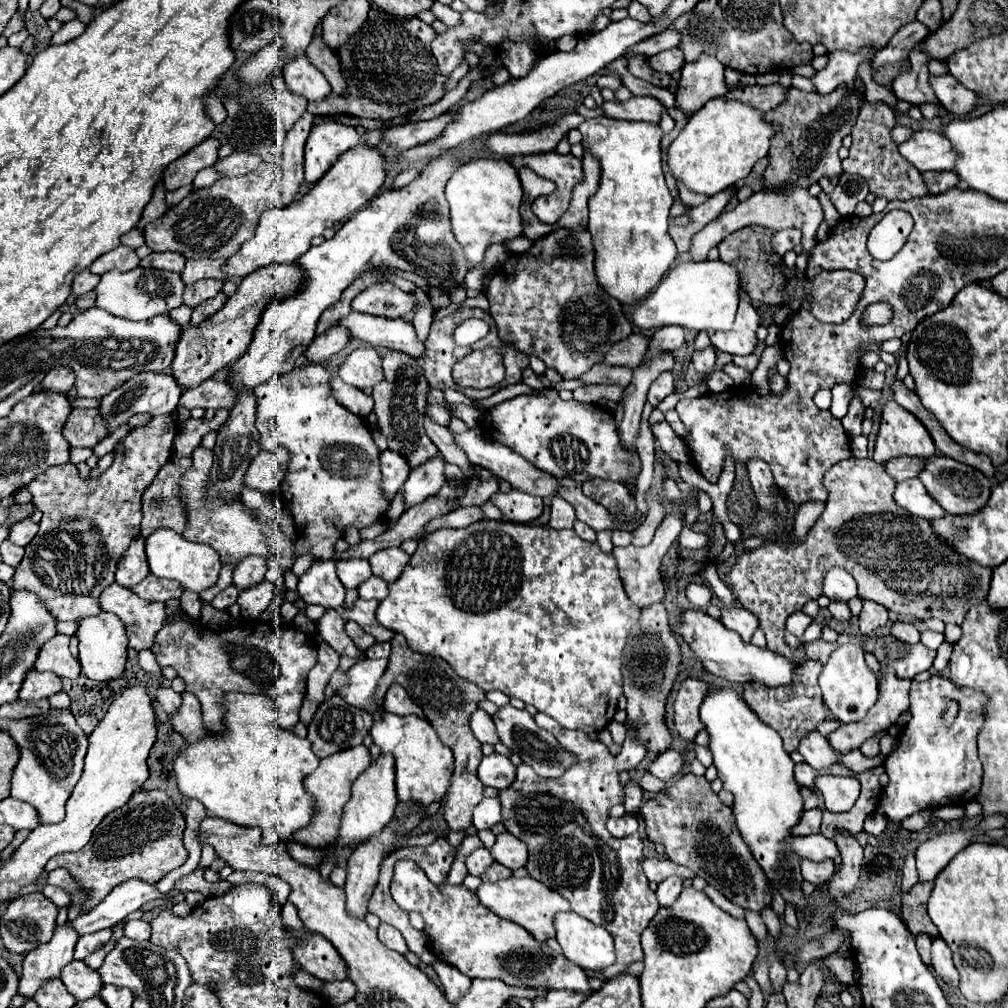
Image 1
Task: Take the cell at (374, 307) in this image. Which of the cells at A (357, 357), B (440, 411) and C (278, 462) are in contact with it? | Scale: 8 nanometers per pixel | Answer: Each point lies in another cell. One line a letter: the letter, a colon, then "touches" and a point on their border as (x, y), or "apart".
A: apart
B: apart
C: apart

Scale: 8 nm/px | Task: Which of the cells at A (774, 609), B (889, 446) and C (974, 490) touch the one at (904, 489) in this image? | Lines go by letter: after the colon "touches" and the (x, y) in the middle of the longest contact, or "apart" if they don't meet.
A: touches (904, 508)
B: apart
C: touches (930, 495)

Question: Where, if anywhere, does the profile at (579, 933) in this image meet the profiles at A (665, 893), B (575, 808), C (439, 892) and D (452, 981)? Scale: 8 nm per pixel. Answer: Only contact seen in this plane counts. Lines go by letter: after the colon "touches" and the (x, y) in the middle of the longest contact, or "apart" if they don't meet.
A: apart
B: touches (605, 930)
C: touches (574, 962)
D: apart

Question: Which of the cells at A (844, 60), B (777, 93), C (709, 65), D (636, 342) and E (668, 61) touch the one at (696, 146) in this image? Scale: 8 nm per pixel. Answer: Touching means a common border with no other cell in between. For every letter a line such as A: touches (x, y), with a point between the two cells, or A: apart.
A: apart
B: touches (744, 103)
C: touches (705, 103)
D: apart
E: apart

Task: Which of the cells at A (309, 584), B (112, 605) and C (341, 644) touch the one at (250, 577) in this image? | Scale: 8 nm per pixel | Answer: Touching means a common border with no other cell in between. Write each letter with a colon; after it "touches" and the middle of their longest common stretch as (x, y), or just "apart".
A: apart
B: apart
C: apart

